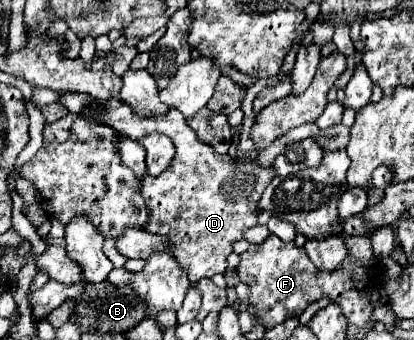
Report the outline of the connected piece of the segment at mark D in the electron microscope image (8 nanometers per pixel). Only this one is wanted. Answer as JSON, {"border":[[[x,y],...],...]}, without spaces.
{"border":[[[116,99],[106,103],[100,101],[100,105],[106,105],[106,113],[84,109],[82,115],[110,125],[134,141],[142,139],[146,133],[164,133],[176,145],[170,167],[160,177],[146,175],[141,180],[140,195],[150,211],[148,225],[144,227],[146,233],[168,237],[168,243],[174,247],[170,251],[174,251],[174,257],[186,269],[192,285],[200,279],[212,279],[216,273],[224,273],[232,243],[242,239],[244,231],[258,223],[258,199],[276,177],[274,167],[260,167],[244,157],[234,159],[228,153],[214,153],[214,149],[200,141],[186,125],[186,119],[178,109],[170,109],[166,115],[142,117]]]}

